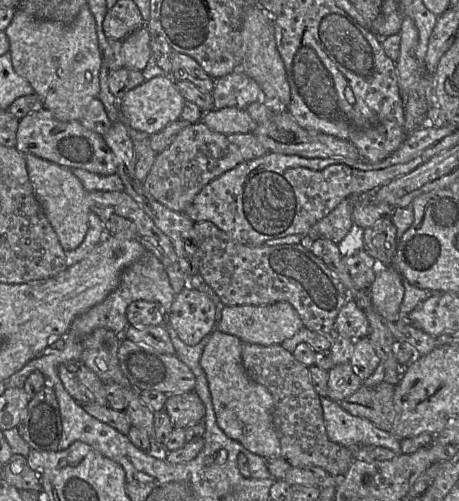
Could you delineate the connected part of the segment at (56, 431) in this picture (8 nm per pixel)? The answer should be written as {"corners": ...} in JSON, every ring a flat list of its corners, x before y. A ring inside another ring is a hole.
{"corners":[[46,385,30,398,17,428,31,448,59,450,62,422,56,393,51,385]]}

